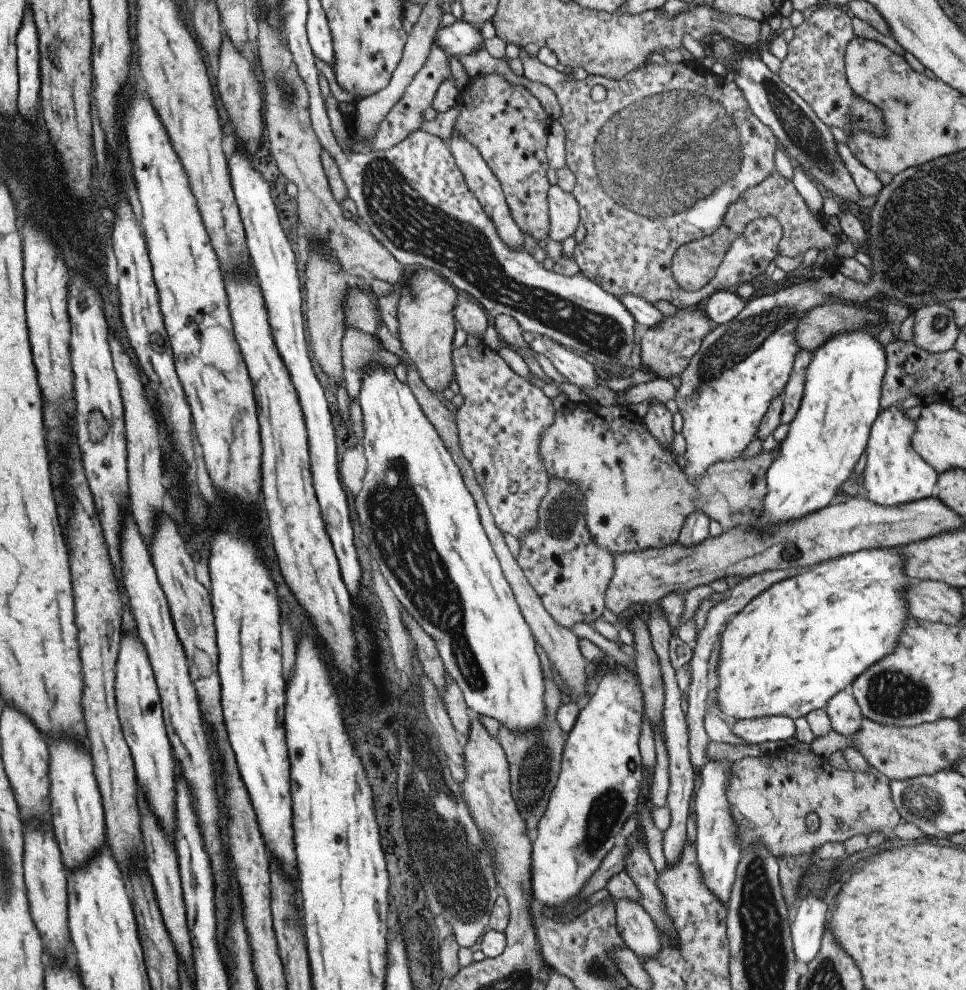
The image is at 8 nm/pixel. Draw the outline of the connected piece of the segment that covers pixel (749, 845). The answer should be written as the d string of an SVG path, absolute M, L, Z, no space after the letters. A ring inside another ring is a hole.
M781 748L775 753L766 753L764 756L758 756L758 758L744 758L743 760L738 760L733 762L733 771L731 772L731 778L726 786L726 797L728 800L728 805L730 806L730 813L733 824L737 829L737 844L740 845L741 852L748 851L752 849L755 845L760 844L763 848L768 850L768 853L775 857L776 860L780 860L784 856L803 856L812 855L824 846L828 842L841 842L844 843L849 838L856 836L857 834L864 834L867 837L871 832L880 831L885 835L885 840L896 837L895 828L900 822L901 817L895 810L891 791L889 790L889 783L891 782L886 776L883 776L880 772L870 767L869 773L858 773L851 770L836 770L828 763L828 758L824 756L816 756L812 751L802 751L802 752L788 752L787 748ZM811 812L815 812L818 817L820 817L820 828L817 832L811 834L808 832L805 820L806 816Z

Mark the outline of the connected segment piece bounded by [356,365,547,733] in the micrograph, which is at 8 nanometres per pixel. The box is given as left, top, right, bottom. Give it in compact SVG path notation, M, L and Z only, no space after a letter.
M373 365L363 377L357 401L362 407L364 416L363 450L367 459L367 470L363 481L362 491L356 497L356 509L360 522L366 527L367 547L371 556L378 562L380 572L388 580L390 588L394 591L396 599L413 618L417 624L434 640L436 649L441 655L447 676L456 682L464 696L464 701L472 714L487 716L497 720L510 733L532 733L540 731L547 722L547 707L545 704L545 678L541 668L540 658L536 652L536 640L532 635L524 616L518 607L510 584L504 577L498 558L492 549L486 532L479 520L479 513L472 499L472 494L464 485L458 466L454 463L450 452L442 443L436 433L432 420L429 420L418 405L414 394L406 383L402 383L395 376L393 369Z

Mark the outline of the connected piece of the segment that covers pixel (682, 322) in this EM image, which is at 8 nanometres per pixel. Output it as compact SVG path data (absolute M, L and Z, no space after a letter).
M687 307L678 309L674 316L664 318L644 332L641 341L642 362L649 368L649 372L655 372L658 377L680 375L690 363L690 360L698 353L704 344L705 337L712 331L710 319L703 313L703 309Z

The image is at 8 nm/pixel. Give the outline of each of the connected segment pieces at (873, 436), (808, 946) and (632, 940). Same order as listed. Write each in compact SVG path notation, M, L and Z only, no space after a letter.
M891 407L880 412L870 430L867 441L866 468L859 481L869 502L882 507L897 506L933 497L939 475L912 449L911 437L915 421L908 419L904 411Z
M808 896L794 912L796 916L790 928L796 961L808 965L818 955L823 935L826 933L828 908L830 906L823 899Z
M627 899L616 900L615 908L617 930L625 946L640 959L654 959L662 951L663 938L650 914L640 903Z

